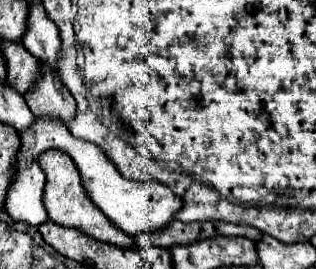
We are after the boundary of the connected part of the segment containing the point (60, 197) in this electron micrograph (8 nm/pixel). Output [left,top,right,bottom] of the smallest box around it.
[39,150,135,248]

